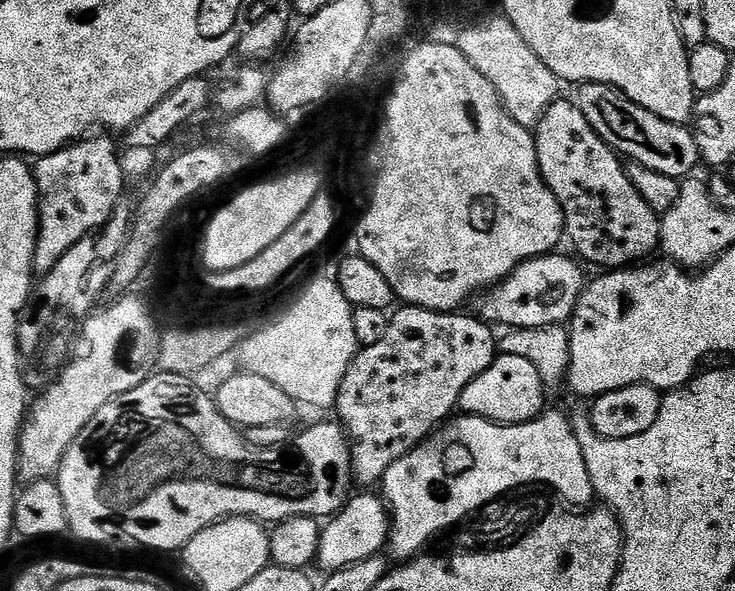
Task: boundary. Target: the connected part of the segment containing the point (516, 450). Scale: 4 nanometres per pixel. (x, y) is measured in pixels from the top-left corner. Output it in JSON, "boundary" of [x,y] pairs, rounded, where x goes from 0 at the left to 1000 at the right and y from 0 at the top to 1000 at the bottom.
{"boundary":[[[741,694],[731,711],[714,717],[671,717],[653,704],[622,702],[595,724],[576,751],[532,785],[521,802],[521,819],[520,844],[531,861],[525,927],[529,936],[533,932],[532,946],[539,946],[539,951],[554,951],[573,939],[597,900],[608,902],[630,888],[641,866],[652,868],[663,861],[671,849],[712,827],[707,826],[712,819],[747,819],[773,856],[800,856],[789,853],[800,853],[811,839],[797,782],[789,766],[781,717],[765,699],[751,694]]]}

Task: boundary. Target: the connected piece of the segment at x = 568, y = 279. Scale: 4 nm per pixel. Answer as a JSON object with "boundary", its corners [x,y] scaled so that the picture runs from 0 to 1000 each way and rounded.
{"boundary":[[[762,431],[728,433],[727,438],[706,447],[679,481],[671,481],[652,503],[653,540],[669,552],[675,552],[675,547],[687,548],[687,557],[691,558],[771,550],[795,494],[797,465],[795,467],[793,457],[788,453],[790,448],[777,431]]]}

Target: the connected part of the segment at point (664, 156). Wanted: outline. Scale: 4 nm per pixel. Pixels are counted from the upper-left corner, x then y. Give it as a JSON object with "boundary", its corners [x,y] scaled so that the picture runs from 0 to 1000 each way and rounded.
{"boundary":[[[796,139],[788,144],[786,156],[786,174],[792,193],[797,193],[797,206],[808,213],[808,220],[833,249],[834,257],[861,277],[879,281],[879,288],[895,288],[895,294],[936,301],[946,293],[941,289],[947,277],[954,276],[952,250],[946,228],[932,212],[906,206],[895,200],[895,193],[884,193],[884,186],[868,179],[830,142]]]}

